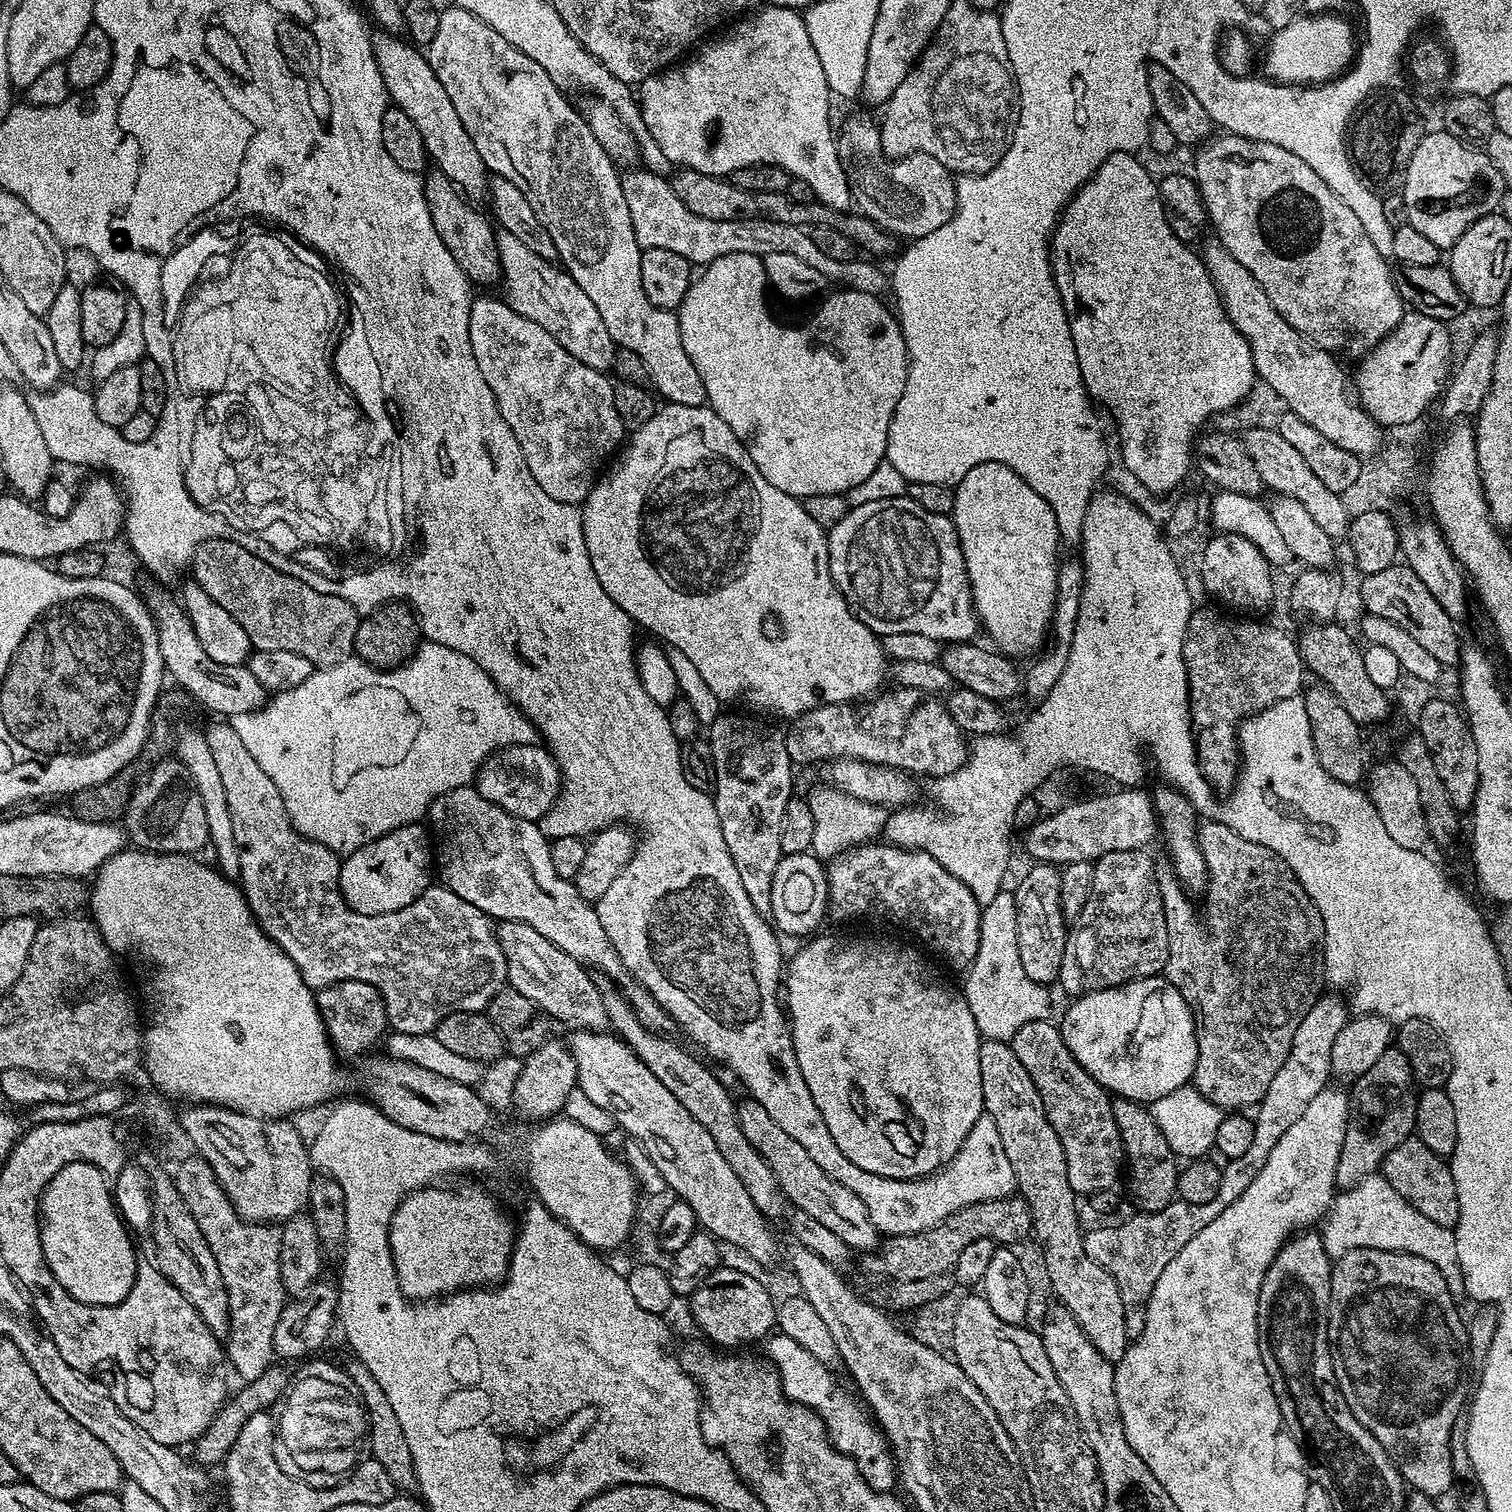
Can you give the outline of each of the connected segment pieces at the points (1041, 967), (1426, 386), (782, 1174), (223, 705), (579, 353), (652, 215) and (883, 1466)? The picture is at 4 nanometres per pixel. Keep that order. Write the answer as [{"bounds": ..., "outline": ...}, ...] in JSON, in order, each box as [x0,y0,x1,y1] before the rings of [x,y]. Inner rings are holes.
[{"bounds":[1014,862,1070,986],"outline":[[[1039,862],[1031,865],[1033,868],[1020,880],[1020,885],[1014,888],[1016,897],[1016,913],[1018,914],[1018,958],[1022,958],[1022,970],[1026,970],[1029,978],[1034,982],[1045,986],[1052,986],[1060,979],[1060,967],[1062,966],[1062,954],[1066,950],[1066,942],[1070,931],[1069,925],[1062,914],[1062,902],[1060,901],[1060,868],[1054,864],[1042,864]]]},{"bounds":[1354,310,1454,430],"outline":[[[1411,310],[1405,311],[1404,317],[1401,318],[1398,322],[1398,326],[1392,331],[1392,333],[1389,334],[1374,351],[1369,352],[1367,356],[1359,361],[1358,367],[1360,367],[1360,369],[1356,372],[1356,380],[1354,376],[1354,388],[1358,393],[1360,405],[1366,409],[1370,414],[1370,418],[1375,420],[1377,424],[1389,430],[1390,428],[1399,426],[1404,422],[1413,422],[1414,419],[1423,417],[1426,413],[1424,411],[1426,411],[1431,404],[1433,407],[1433,405],[1439,401],[1454,367],[1454,356],[1452,360],[1452,336],[1448,333],[1448,328],[1449,325],[1445,323],[1445,321],[1439,320],[1438,318],[1430,318],[1430,314],[1422,314],[1421,312],[1413,312]]]},{"bounds":[736,1098,878,1254],"outline":[[[751,1098],[744,1099],[736,1105],[736,1116],[740,1120],[742,1134],[750,1138],[750,1146],[754,1146],[754,1150],[758,1150],[762,1158],[766,1158],[770,1170],[774,1170],[785,1201],[795,1211],[810,1214],[810,1218],[822,1222],[822,1226],[826,1226],[833,1234],[838,1234],[838,1238],[846,1242],[849,1250],[856,1251],[857,1248],[860,1254],[871,1253],[875,1249],[872,1247],[876,1244],[878,1233],[874,1222],[870,1222],[870,1214],[862,1198],[858,1198],[854,1190],[846,1190],[842,1182],[830,1178],[830,1174],[826,1174],[826,1170],[822,1170],[822,1166],[818,1166],[818,1162],[814,1162],[810,1154],[806,1154],[806,1149],[797,1140],[790,1138],[790,1134],[786,1134],[786,1130],[782,1130],[782,1126],[778,1126],[778,1122],[770,1118],[770,1114],[766,1114],[766,1106]]]},{"bounds":[146,586,266,718],"outline":[[[156,586],[146,596],[148,610],[156,623],[158,634],[158,650],[162,650],[162,662],[165,673],[176,679],[175,683],[183,688],[193,701],[196,700],[204,708],[217,712],[217,717],[231,718],[238,714],[256,712],[266,703],[266,693],[262,682],[250,674],[244,664],[238,666],[222,666],[222,662],[214,662],[202,645],[198,642],[198,634],[194,634],[194,626],[190,626],[190,618],[184,613],[184,605],[171,591]],[[196,699],[196,700],[195,700]]]},{"bounds":[496,231,618,373],"outline":[[[497,231],[496,245],[504,288],[502,296],[509,306],[518,314],[530,318],[530,322],[538,322],[546,334],[554,334],[556,341],[567,352],[574,354],[578,362],[607,373],[615,365],[618,345],[610,338],[610,330],[606,330],[606,322],[602,322],[602,314],[598,314],[586,290],[582,290],[582,286],[578,286],[578,282],[574,282],[563,267],[534,254],[534,250],[514,238],[514,234]]]},{"bounds":[620,170,890,296],"outline":[[[628,170],[620,177],[622,194],[626,194],[626,206],[630,206],[630,222],[634,226],[634,238],[638,238],[638,246],[645,248],[665,248],[674,250],[674,254],[682,254],[694,266],[706,266],[726,254],[754,254],[763,258],[766,254],[785,252],[798,254],[802,262],[814,266],[828,281],[847,286],[854,292],[868,292],[872,296],[880,296],[889,287],[890,280],[879,268],[879,263],[868,258],[857,258],[846,262],[837,262],[827,254],[822,254],[818,246],[814,246],[811,231],[795,228],[782,222],[766,222],[765,220],[743,220],[742,222],[714,222],[710,218],[698,218],[694,210],[686,210],[682,206],[682,198],[674,194],[671,183],[665,177],[655,176],[653,172]]]},{"bounds":[767,1334,898,1492],"outline":[[[776,1334],[767,1341],[767,1344],[769,1356],[767,1359],[780,1374],[780,1385],[784,1388],[784,1395],[789,1400],[797,1400],[798,1403],[805,1404],[807,1408],[813,1408],[824,1419],[824,1425],[828,1427],[828,1435],[832,1438],[832,1444],[839,1452],[855,1460],[858,1470],[864,1475],[864,1481],[873,1490],[892,1492],[898,1484],[894,1457],[883,1432],[870,1419],[865,1405],[859,1399],[852,1400],[853,1393],[851,1391],[848,1393],[832,1377],[833,1369],[827,1364],[818,1362],[814,1354],[798,1346],[794,1338]]]}]

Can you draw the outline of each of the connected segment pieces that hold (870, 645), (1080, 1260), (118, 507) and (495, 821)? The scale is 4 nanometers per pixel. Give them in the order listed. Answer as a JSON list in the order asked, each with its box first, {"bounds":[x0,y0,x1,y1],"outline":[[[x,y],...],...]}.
[{"bounds":[580,403,886,718],"outline":[[[669,403],[657,407],[654,418],[650,418],[646,426],[635,429],[627,437],[622,451],[611,464],[612,469],[609,472],[607,469],[597,479],[580,508],[582,534],[586,538],[586,550],[590,554],[590,566],[594,566],[598,582],[602,582],[602,590],[606,590],[613,602],[626,610],[633,625],[640,627],[641,624],[646,631],[657,636],[657,641],[663,642],[668,648],[682,650],[682,654],[690,658],[698,674],[702,674],[706,686],[714,690],[717,701],[737,700],[748,708],[757,708],[772,716],[795,718],[823,704],[860,702],[881,691],[880,683],[886,680],[886,660],[884,664],[881,637],[870,631],[848,609],[846,598],[842,598],[838,586],[834,586],[825,528],[818,526],[818,522],[814,522],[814,518],[806,514],[803,503],[797,497],[778,490],[778,486],[770,486],[770,482],[762,478],[758,466],[754,466],[750,454],[744,449],[744,444],[734,434],[734,430],[730,430],[730,426],[726,426],[726,422],[718,418],[715,410],[707,406],[678,406]]]},{"bounds":[978,1039,1130,1360],"outline":[[[981,1039],[978,1050],[978,1070],[982,1070],[982,1094],[987,1116],[994,1118],[1006,1158],[1014,1169],[1016,1192],[1028,1204],[1032,1215],[1034,1240],[1040,1243],[1044,1255],[1044,1272],[1056,1291],[1059,1303],[1082,1326],[1086,1338],[1102,1355],[1110,1360],[1122,1358],[1130,1343],[1129,1317],[1124,1315],[1122,1294],[1118,1294],[1118,1282],[1110,1278],[1094,1258],[1084,1253],[1084,1232],[1080,1226],[1080,1212],[1076,1208],[1078,1194],[1066,1178],[1066,1154],[1054,1126],[1046,1118],[1042,1098],[1026,1074],[1026,1066],[1018,1062],[1011,1043],[1003,1040]]]},{"bounds":[8,474,126,561],"outline":[[[96,474],[84,488],[84,497],[73,499],[70,514],[66,518],[48,516],[44,520],[44,532],[40,528],[32,528],[28,536],[16,536],[16,544],[8,552],[11,556],[21,556],[27,560],[51,561],[58,554],[66,554],[70,550],[100,546],[103,540],[112,540],[121,535],[124,527],[126,501],[116,480],[104,474]]]},{"bounds":[426,786,674,1034],"outline":[[[465,786],[434,798],[434,802],[428,807],[426,813],[426,824],[434,837],[432,844],[434,866],[443,887],[458,894],[472,906],[477,906],[491,919],[526,922],[538,931],[538,934],[554,942],[564,953],[570,954],[583,967],[592,970],[601,968],[604,972],[602,974],[623,992],[629,1006],[635,1010],[636,1016],[644,1023],[648,1031],[661,1034],[671,1033],[668,1031],[674,1028],[672,1017],[637,980],[633,980],[622,960],[618,958],[618,952],[606,938],[606,930],[602,927],[595,907],[589,901],[582,899],[573,881],[562,878],[551,865],[550,840],[549,837],[544,837],[539,823],[511,816],[509,812],[502,810],[496,804],[486,802],[486,798],[482,798],[482,794],[478,794],[475,787]]]}]

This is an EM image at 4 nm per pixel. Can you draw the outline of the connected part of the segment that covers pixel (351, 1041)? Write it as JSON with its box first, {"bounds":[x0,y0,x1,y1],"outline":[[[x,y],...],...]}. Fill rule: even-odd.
{"bounds":[316,980,389,1057],"outline":[[[357,980],[334,982],[316,992],[316,1005],[322,1014],[322,1022],[326,1026],[332,1047],[341,1057],[356,1055],[359,1057],[367,1053],[371,1049],[368,1047],[380,1035],[383,1037],[389,1031],[388,1015],[382,1002],[382,994],[374,986],[370,986],[370,982]]]}

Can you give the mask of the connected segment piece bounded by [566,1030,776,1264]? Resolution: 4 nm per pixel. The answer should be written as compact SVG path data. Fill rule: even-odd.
M576 1030L571 1033L572 1037L566 1040L568 1049L572 1051L572 1057L576 1063L576 1082L580 1091L590 1098L595 1105L600 1106L606 1113L613 1116L615 1127L621 1132L629 1132L631 1139L644 1148L644 1153L658 1166L658 1174L662 1174L665 1185L669 1189L676 1191L675 1195L679 1199L685 1200L694 1210L697 1225L709 1236L715 1236L717 1241L725 1245L733 1244L740 1252L745 1252L756 1264L772 1264L776 1260L776 1236L771 1232L769 1221L765 1220L764 1215L750 1202L750 1194L746 1194L746 1186L738 1182L738 1174L730 1170L730 1162L722 1158L714 1138L710 1138L706 1126L662 1086L654 1074L650 1074L650 1066L637 1058L636 1052L625 1040L611 1031L585 1032Z

